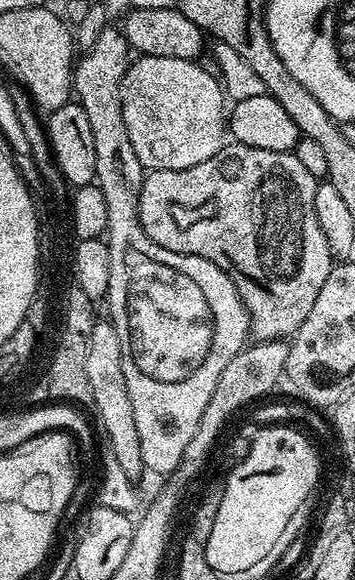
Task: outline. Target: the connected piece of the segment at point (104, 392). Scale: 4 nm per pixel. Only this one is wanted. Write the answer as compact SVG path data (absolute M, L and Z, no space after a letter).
M99 320L95 323L93 334L90 335L89 354L86 355L86 373L89 388L93 393L92 407L99 414L103 430L111 446L110 455L127 474L127 478L134 482L140 481L139 478L145 469L141 458L137 422L134 421L133 402L129 399L128 386L125 384L120 338L109 320Z

